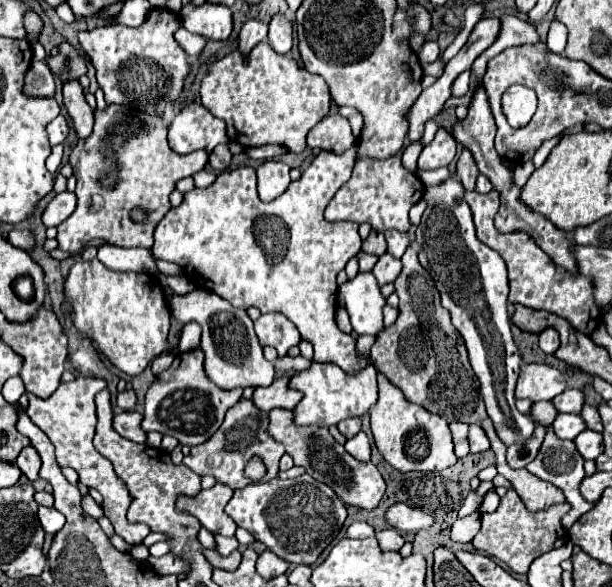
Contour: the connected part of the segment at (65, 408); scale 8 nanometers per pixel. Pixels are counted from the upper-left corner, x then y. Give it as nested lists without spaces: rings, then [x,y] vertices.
[[[77,376],[73,382],[61,384],[55,394],[51,394],[51,398],[43,400],[43,398],[35,398],[35,394],[27,392],[29,398],[29,408],[27,408],[27,416],[31,418],[31,422],[35,422],[47,436],[49,440],[55,444],[55,456],[57,456],[57,464],[59,466],[71,466],[73,470],[77,470],[79,480],[85,486],[93,486],[103,494],[103,510],[105,516],[111,520],[115,532],[125,538],[131,546],[133,544],[141,544],[143,538],[149,534],[149,526],[143,524],[135,524],[127,520],[127,506],[131,504],[131,494],[127,494],[127,484],[115,474],[111,462],[107,458],[103,458],[95,446],[93,446],[93,436],[95,436],[95,424],[97,424],[97,416],[95,416],[95,394],[99,390],[103,390],[107,384],[103,378],[95,378],[95,376]]]

